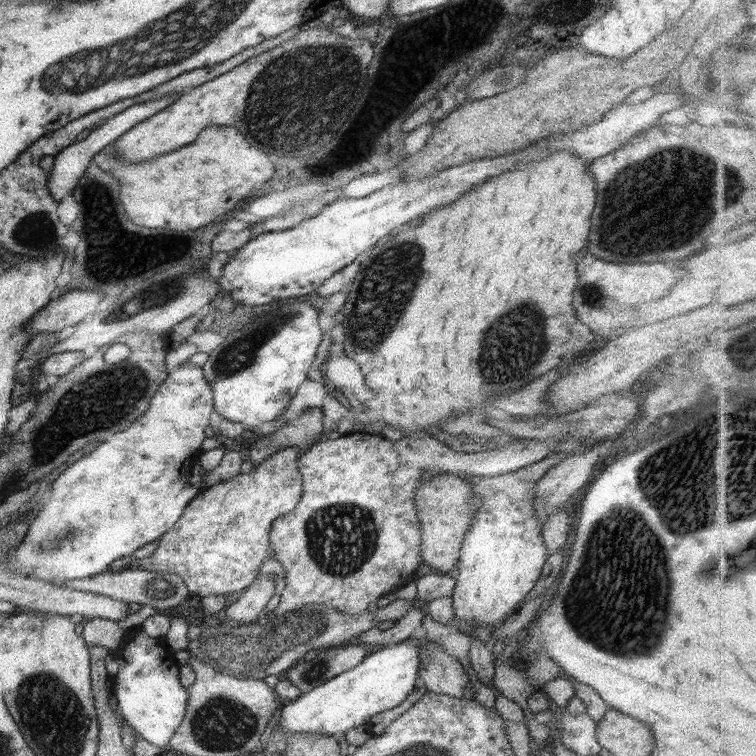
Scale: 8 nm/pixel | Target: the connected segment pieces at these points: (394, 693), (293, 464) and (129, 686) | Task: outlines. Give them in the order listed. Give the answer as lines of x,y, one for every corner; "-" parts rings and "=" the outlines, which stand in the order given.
418,642
385,645
384,649
368,655
350,670
302,694
296,701
284,706
279,725
285,737
281,743
294,733
332,735
346,732
368,722
375,714
393,710
402,705
413,691
420,668
420,644
=
290,446
270,455
248,473
238,473
226,482
204,488
188,503
178,522
160,537
154,554
136,561
135,566
139,570
178,574
184,579
190,595
196,597
227,597
248,589
259,576
264,560
271,557
269,536
272,523
280,516
292,512
302,498
301,474
298,471
300,453
300,449
=
140,632
132,642
119,646
113,654
119,664
113,688
119,712
150,744
169,749
174,731
184,721
188,701
188,690
180,682
181,664
174,658
174,652
160,638
149,638

